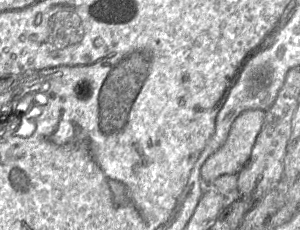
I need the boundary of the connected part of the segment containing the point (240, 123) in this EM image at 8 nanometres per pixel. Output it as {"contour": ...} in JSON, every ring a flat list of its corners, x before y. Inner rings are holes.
{"contour":[[250,109,234,120,225,143,201,167,203,192,218,177,238,174,242,170,250,158,264,119,265,111]]}

